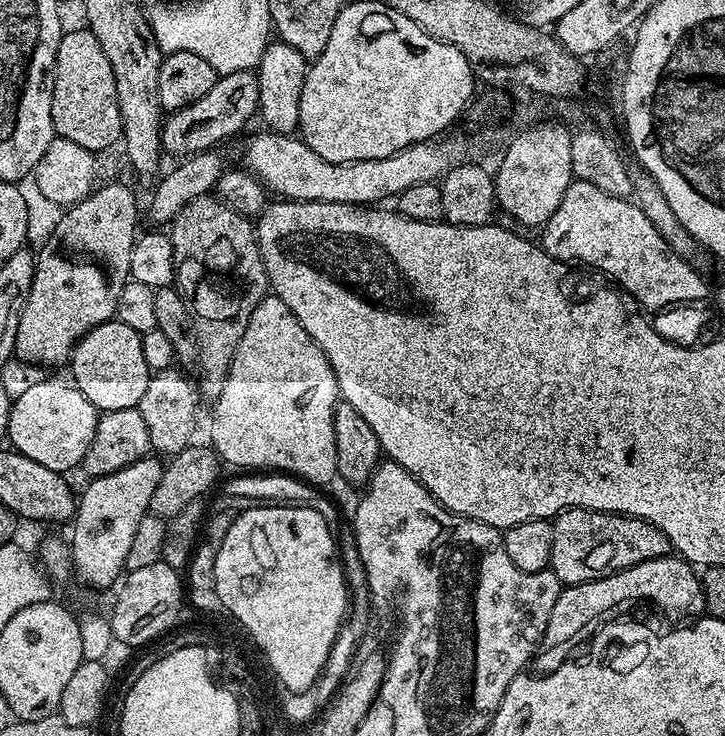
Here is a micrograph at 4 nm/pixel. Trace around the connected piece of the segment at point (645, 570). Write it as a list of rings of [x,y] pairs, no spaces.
[[[669,554],[662,558],[654,558],[650,562],[638,562],[638,566],[618,570],[597,580],[567,585],[561,591],[558,602],[554,602],[554,610],[550,610],[550,622],[546,622],[543,643],[545,645],[574,643],[588,627],[591,629],[597,621],[607,617],[609,615],[607,612],[611,608],[616,608],[627,600],[649,600],[650,603],[657,604],[662,611],[680,616],[698,604],[701,596],[701,577],[697,569],[687,560]]]

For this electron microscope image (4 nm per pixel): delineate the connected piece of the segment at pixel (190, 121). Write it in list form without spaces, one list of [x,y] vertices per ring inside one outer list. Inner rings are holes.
[[[253,69],[238,70],[234,74],[220,76],[190,106],[180,108],[177,112],[167,113],[160,129],[160,143],[165,153],[173,152],[176,158],[184,158],[189,154],[206,152],[215,149],[216,144],[231,138],[240,132],[260,111],[260,77]]]

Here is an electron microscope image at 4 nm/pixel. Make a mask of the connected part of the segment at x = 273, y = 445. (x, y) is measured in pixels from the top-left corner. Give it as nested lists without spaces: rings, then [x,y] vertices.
[[[269,294],[264,297],[261,304],[254,310],[254,314],[250,314],[250,322],[246,326],[246,334],[242,334],[242,342],[238,342],[238,350],[234,354],[234,362],[228,371],[226,386],[222,386],[222,394],[218,394],[218,398],[214,402],[213,408],[216,409],[212,412],[211,447],[225,465],[233,464],[234,467],[240,468],[236,470],[275,470],[280,474],[291,474],[299,477],[301,480],[307,481],[313,486],[328,484],[332,479],[335,481],[338,476],[336,471],[334,410],[340,399],[340,387],[336,381],[334,370],[330,366],[330,362],[326,358],[324,351],[313,342],[310,334],[306,334],[302,322],[292,313],[290,306],[286,306],[286,302],[279,300],[276,295]]]

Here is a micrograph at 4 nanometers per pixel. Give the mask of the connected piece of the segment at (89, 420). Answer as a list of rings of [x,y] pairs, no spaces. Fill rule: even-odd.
[[[51,378],[36,381],[26,394],[12,401],[8,423],[8,440],[11,447],[26,458],[61,474],[71,468],[79,469],[86,450],[94,438],[98,409],[71,383],[55,384]]]

